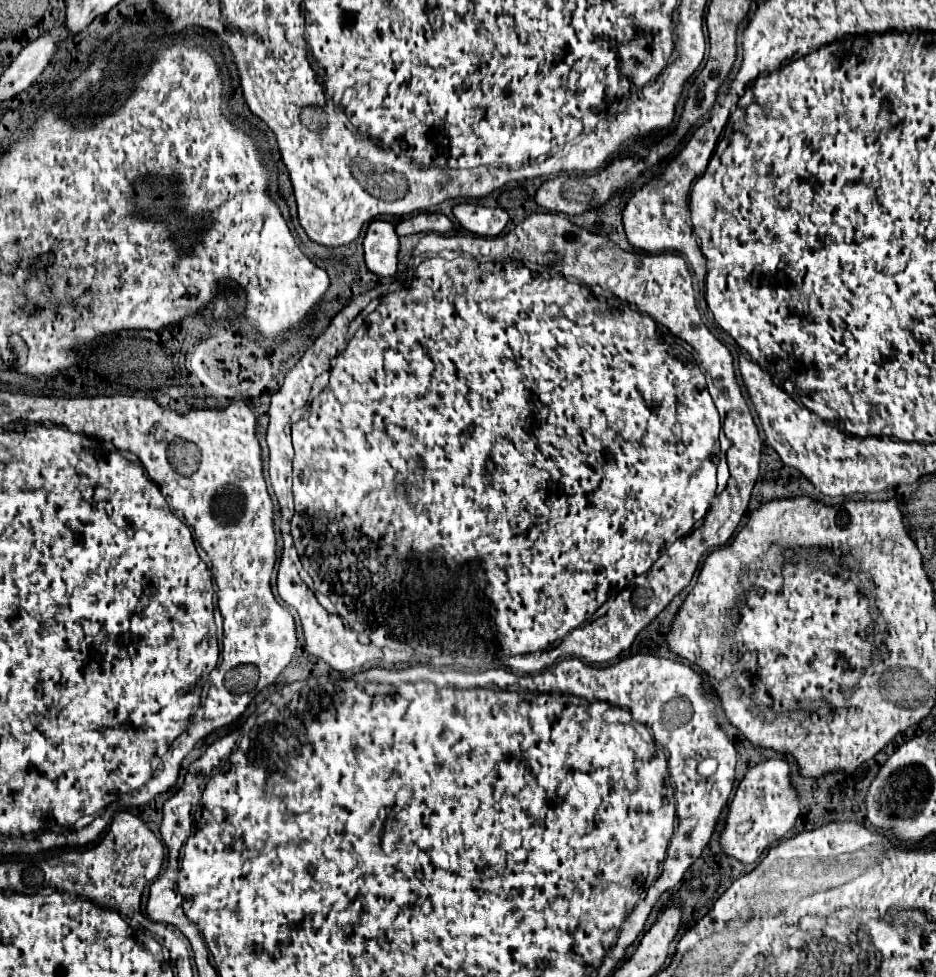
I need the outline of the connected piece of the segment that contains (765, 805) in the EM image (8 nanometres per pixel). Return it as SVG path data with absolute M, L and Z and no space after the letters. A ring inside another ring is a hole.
M766 760L746 772L734 800L728 808L726 824L720 834L722 854L752 864L774 842L778 842L796 822L800 814L798 794L790 786L790 766L784 760Z

